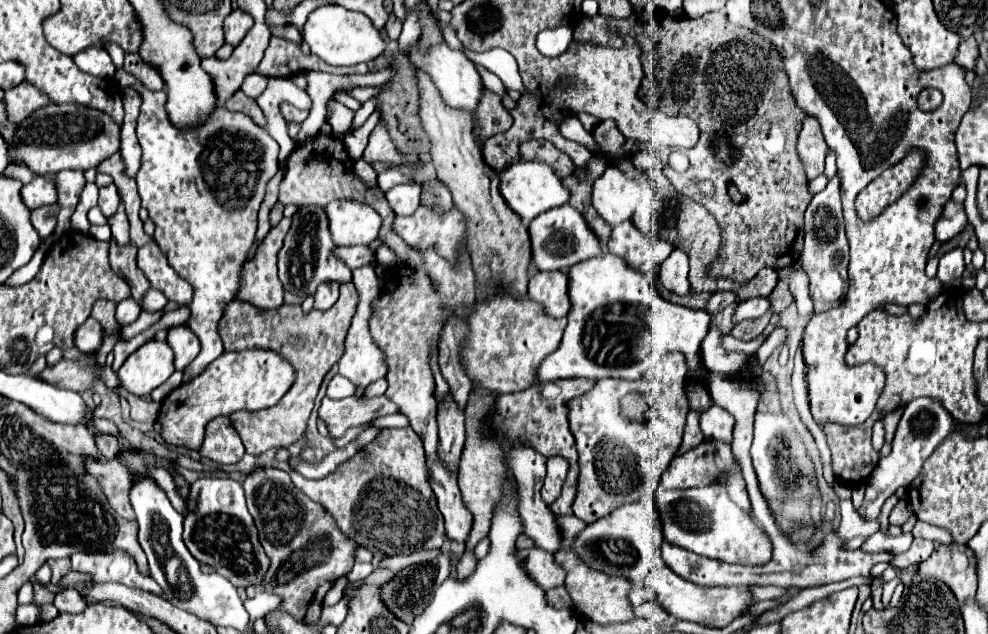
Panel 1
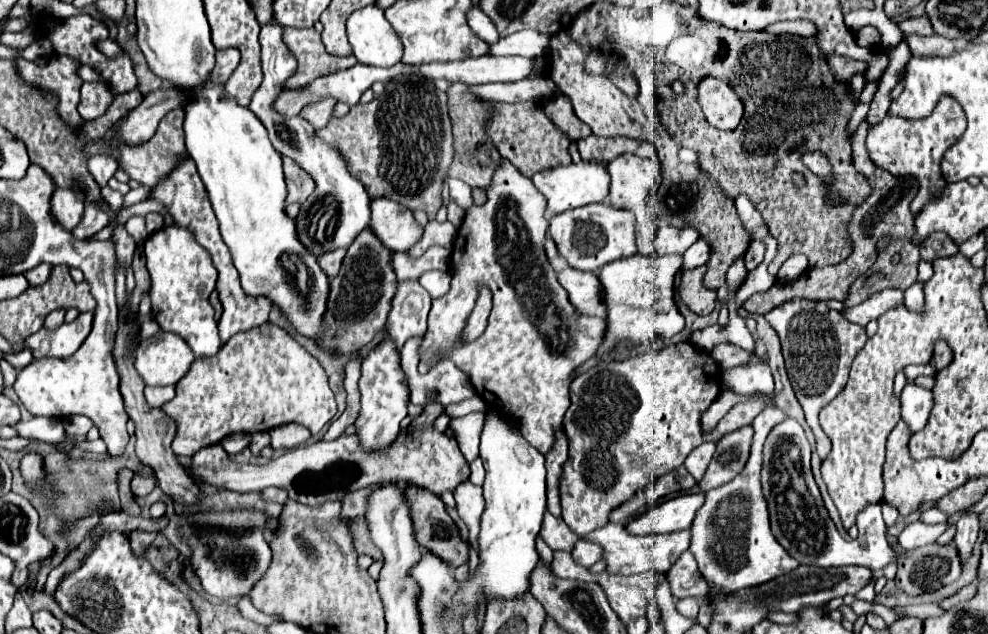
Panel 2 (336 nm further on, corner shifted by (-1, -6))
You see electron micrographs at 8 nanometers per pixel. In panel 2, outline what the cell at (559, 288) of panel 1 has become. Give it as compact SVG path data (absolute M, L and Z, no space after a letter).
M565 268L559 274L559 282L569 292L571 304L585 316L605 318L607 310L603 306L603 286L593 272L581 272L575 268Z

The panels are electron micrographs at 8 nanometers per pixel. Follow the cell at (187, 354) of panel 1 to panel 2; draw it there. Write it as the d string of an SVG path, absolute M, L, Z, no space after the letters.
M177 226L161 228L145 240L147 270L151 274L151 314L165 332L179 334L195 352L195 356L211 356L221 348L215 310L209 294L215 290L217 270L211 254L197 244L195 236Z

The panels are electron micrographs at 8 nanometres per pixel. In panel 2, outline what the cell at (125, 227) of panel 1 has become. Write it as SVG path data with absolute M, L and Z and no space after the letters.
M105 186L105 188L101 188L101 194L103 194L103 200L113 208L113 212L117 212L119 208L121 208L121 202L123 202L123 196L117 192L117 190L113 190L113 188L109 188L109 186Z

